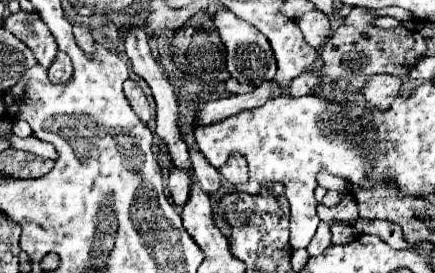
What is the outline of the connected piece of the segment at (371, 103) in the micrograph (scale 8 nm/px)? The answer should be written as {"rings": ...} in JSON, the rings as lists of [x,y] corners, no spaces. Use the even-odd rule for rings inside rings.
{"rings":[[[388,74],[372,75],[364,88],[360,90],[364,94],[368,108],[388,110],[396,96],[400,96],[400,86],[404,84],[402,78]]]}

